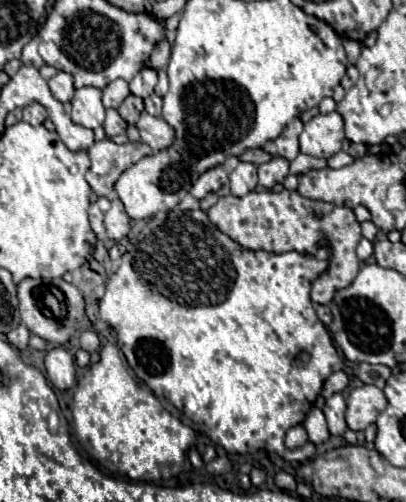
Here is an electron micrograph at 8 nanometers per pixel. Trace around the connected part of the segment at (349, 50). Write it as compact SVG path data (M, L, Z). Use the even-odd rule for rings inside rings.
M344 38L344 48L346 48L346 54L348 54L348 60L350 60L350 64L354 64L356 60L358 60L358 56L360 56L360 42L356 42L356 40L350 40L350 38Z

